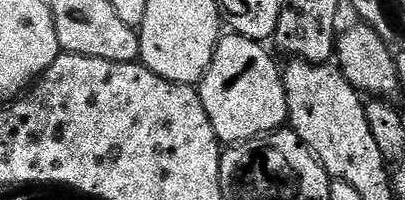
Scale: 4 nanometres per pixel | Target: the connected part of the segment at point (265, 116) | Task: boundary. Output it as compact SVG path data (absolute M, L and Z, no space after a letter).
M227 32L215 44L211 53L211 62L197 83L197 93L203 105L207 118L216 138L223 144L238 144L252 142L254 138L266 136L272 130L278 130L288 125L287 93L283 87L280 67L275 67L273 59L267 55L266 45L256 39L246 38L234 32Z

